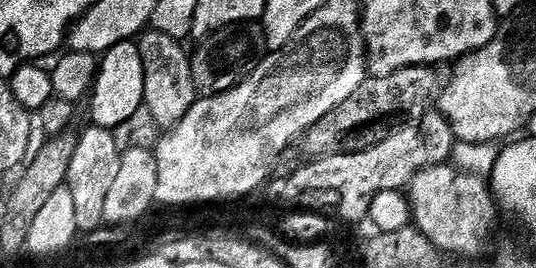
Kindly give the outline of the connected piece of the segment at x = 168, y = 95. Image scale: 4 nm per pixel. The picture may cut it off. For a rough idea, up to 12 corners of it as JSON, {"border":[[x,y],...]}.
{"border":[[149,29],[137,41],[144,106],[161,129],[199,96],[190,52]]}

